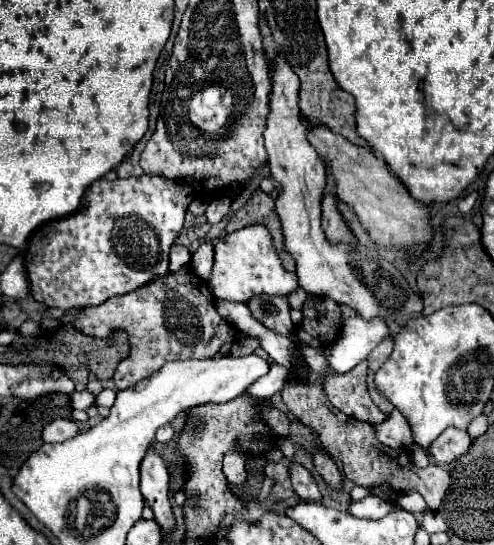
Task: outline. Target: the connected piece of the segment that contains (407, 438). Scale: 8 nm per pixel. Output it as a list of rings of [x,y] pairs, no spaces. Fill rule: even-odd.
[[[392,410],[392,414],[376,426],[376,438],[386,444],[388,448],[406,448],[412,440],[412,430],[406,424],[406,418],[400,414],[400,410]]]

